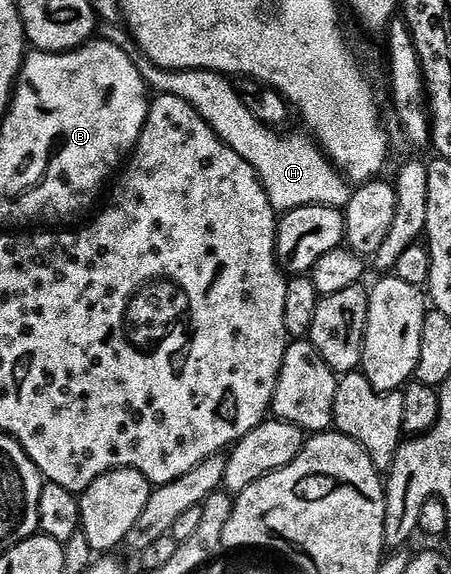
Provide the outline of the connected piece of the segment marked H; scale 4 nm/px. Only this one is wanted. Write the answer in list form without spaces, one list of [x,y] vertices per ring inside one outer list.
[[[147,64],[144,76],[147,86],[155,94],[171,93],[188,102],[206,120],[208,127],[212,127],[215,135],[252,166],[275,210],[289,211],[305,205],[331,205],[333,209],[345,210],[352,185],[335,169],[334,162],[309,136],[281,137],[278,134],[281,132],[256,119],[256,115],[244,107],[241,92],[235,86],[233,89],[223,74],[213,73],[211,69],[175,71]]]

